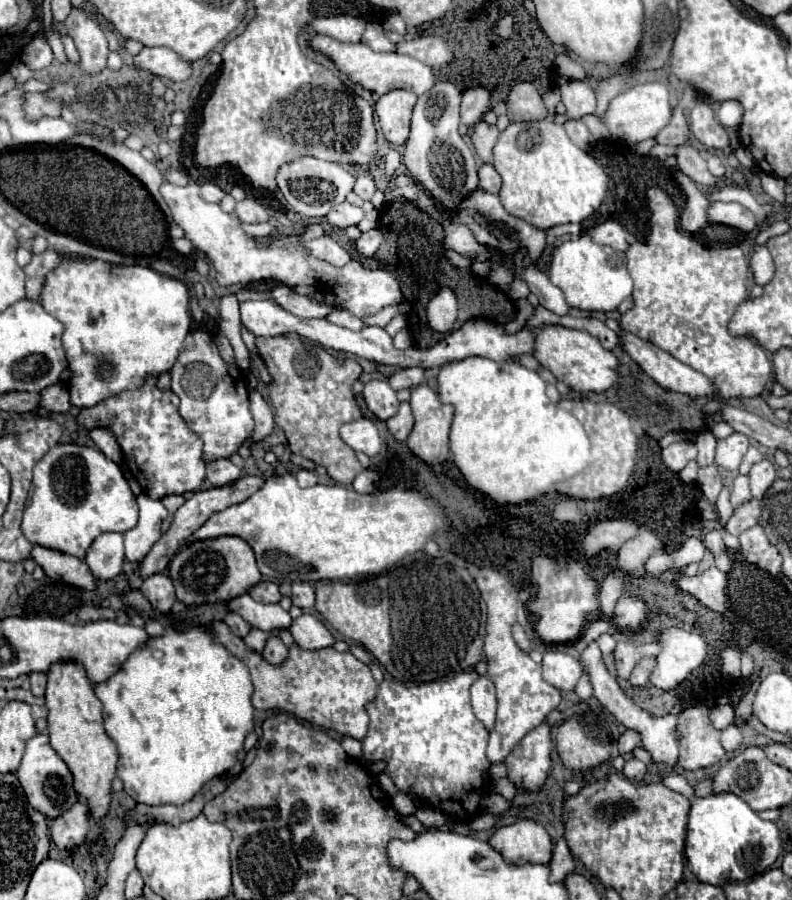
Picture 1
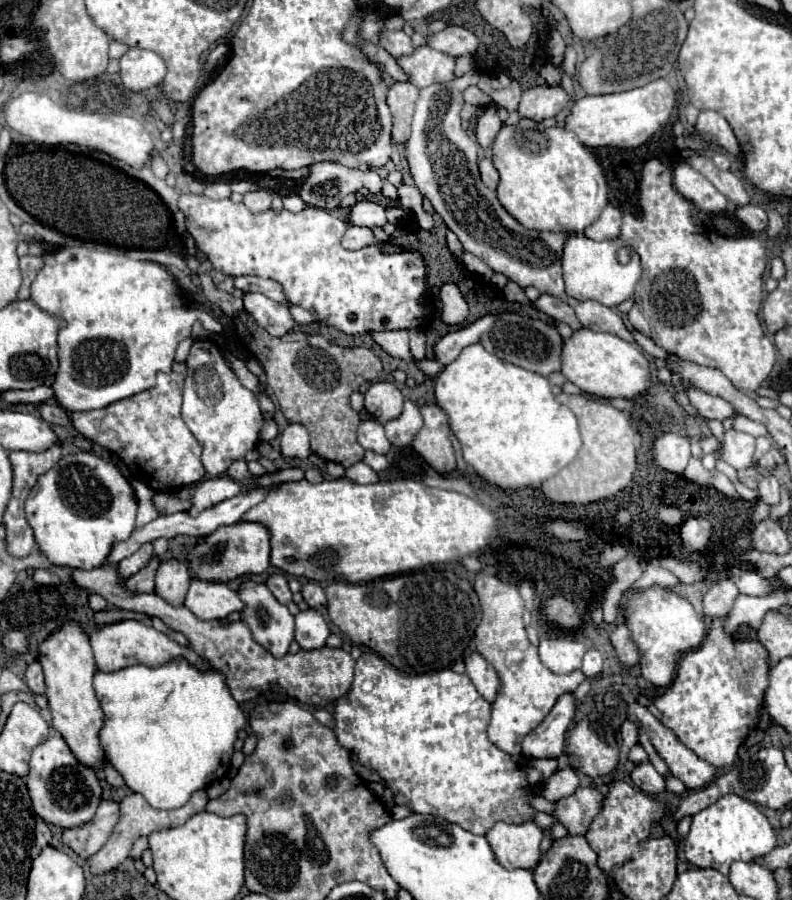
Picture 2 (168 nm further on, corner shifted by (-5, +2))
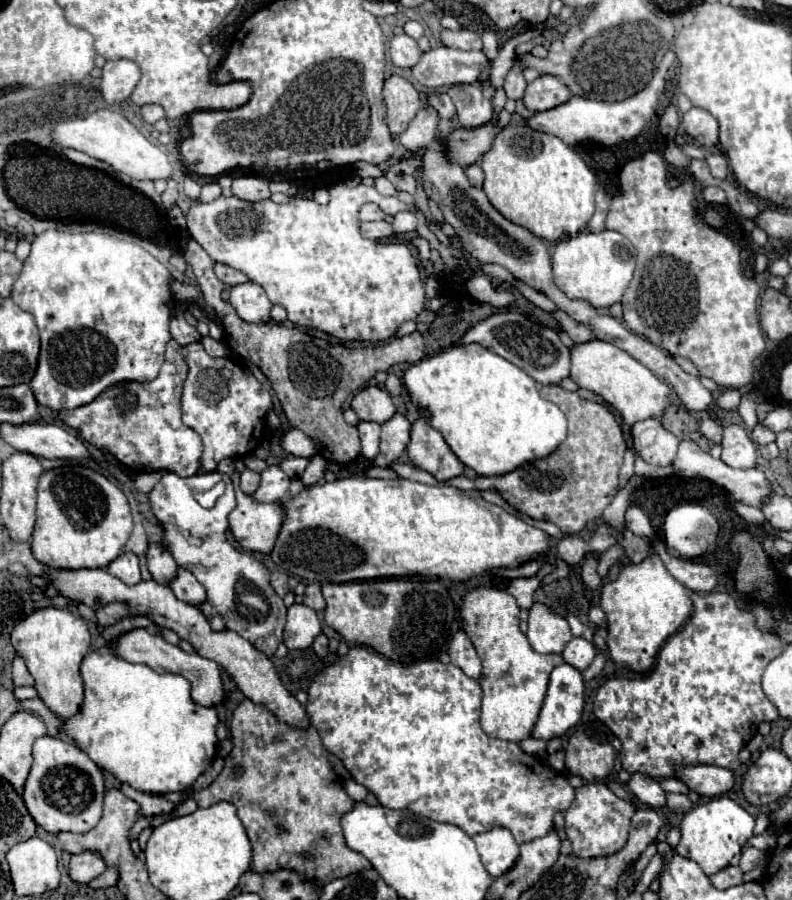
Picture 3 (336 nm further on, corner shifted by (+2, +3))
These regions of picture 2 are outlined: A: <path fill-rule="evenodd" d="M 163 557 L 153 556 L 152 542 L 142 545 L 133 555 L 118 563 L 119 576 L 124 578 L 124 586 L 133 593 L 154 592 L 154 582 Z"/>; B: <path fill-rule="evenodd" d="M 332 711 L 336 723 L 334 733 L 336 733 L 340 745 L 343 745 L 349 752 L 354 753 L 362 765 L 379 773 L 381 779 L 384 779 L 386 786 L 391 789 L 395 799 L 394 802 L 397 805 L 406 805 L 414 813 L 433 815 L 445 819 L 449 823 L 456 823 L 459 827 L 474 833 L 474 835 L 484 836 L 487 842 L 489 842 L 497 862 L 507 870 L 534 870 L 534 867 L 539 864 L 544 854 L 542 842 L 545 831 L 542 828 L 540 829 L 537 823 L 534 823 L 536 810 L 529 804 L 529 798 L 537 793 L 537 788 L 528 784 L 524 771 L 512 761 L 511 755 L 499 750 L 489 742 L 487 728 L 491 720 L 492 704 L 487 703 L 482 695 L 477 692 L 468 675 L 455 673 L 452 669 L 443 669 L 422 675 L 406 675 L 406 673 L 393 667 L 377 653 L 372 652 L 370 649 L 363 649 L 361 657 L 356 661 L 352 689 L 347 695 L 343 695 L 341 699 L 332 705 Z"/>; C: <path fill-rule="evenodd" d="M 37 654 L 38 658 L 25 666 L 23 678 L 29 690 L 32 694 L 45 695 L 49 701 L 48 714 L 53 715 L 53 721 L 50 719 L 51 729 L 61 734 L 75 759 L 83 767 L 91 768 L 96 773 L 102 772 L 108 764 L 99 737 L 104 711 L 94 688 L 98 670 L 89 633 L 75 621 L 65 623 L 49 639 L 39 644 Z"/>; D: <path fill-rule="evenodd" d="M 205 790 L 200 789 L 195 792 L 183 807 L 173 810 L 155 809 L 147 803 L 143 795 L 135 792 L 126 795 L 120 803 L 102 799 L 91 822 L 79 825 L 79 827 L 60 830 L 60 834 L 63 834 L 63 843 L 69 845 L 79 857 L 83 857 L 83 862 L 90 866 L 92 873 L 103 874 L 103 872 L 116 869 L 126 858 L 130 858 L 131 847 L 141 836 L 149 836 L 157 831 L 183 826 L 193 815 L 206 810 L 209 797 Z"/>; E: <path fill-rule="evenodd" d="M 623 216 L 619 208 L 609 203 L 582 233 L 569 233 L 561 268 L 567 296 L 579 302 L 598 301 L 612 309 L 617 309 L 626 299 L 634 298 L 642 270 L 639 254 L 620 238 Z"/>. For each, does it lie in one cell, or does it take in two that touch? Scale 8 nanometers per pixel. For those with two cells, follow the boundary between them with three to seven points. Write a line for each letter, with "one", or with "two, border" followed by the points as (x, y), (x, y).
A: two, border (152, 555), (139, 570), (126, 580)
B: two, border (533, 820), (523, 820), (517, 823), (497, 821), (483, 835)
C: two, border (37, 659), (43, 673), (44, 694)
D: two, border (119, 803), (119, 817), (114, 824), (112, 833), (85, 861)
E: two, border (580, 234), (594, 240), (619, 238)

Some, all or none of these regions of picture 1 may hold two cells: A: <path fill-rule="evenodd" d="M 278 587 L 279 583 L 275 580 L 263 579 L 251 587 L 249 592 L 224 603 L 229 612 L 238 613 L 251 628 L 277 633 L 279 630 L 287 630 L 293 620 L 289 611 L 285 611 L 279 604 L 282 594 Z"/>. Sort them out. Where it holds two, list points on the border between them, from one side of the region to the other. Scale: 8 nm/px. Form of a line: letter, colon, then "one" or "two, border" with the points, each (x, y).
A: two, border (249, 592), (259, 602), (278, 604)

